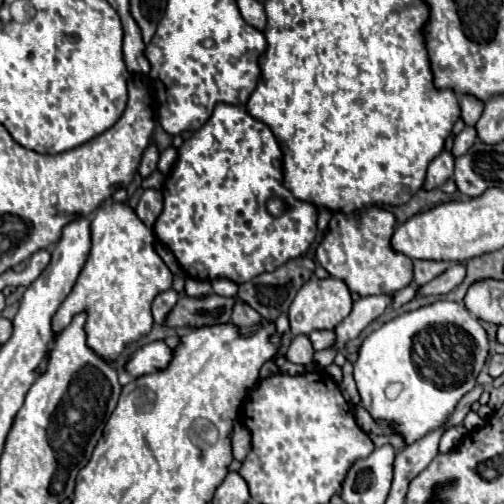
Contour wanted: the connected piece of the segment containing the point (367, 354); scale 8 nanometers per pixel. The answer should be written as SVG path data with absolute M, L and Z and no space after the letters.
M436 301L402 313L370 333L358 349L354 381L360 403L372 419L390 423L392 433L412 445L426 433L442 429L458 401L476 387L474 371L484 367L488 349L486 329L460 303Z

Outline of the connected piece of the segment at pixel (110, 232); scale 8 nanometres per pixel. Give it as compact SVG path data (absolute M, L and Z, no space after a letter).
M114 203L110 207L98 209L92 215L90 235L92 247L86 265L82 267L74 289L58 307L52 329L54 335L62 333L62 329L66 329L66 325L78 313L86 311L86 345L98 357L112 363L126 349L126 345L140 341L150 333L154 325L150 305L158 293L172 287L172 273L152 247L152 229L146 227L124 203Z

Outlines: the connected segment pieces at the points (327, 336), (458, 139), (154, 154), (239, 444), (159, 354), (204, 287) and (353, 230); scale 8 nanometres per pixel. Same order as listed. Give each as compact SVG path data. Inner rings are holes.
M314 331L308 335L310 341L312 341L312 347L318 351L318 349L326 349L334 343L334 331Z
M466 127L462 129L458 135L454 135L454 145L452 145L452 155L460 157L462 153L466 153L470 149L470 145L474 145L476 141L476 129L474 127Z
M150 145L146 151L144 151L144 157L142 157L142 163L138 167L138 173L140 177L148 177L150 173L156 171L156 165L158 165L158 151L156 151L156 145Z
M242 423L234 425L232 451L234 451L234 459L238 459L238 461L244 461L246 453L250 451L250 431Z
M154 341L140 347L134 353L134 357L126 365L126 371L134 377L156 373L166 369L166 365L170 363L170 357L172 357L172 349L164 341Z
M186 279L186 293L190 297L202 297L212 291L208 281L196 281L196 279Z
M378 207L354 211L350 215L334 213L328 225L328 235L318 245L316 261L360 297L392 295L412 283L412 259L392 251L390 247L394 227L394 215Z

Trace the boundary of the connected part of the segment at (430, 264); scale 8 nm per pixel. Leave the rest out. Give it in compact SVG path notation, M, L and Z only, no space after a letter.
M414 261L414 281L416 285L424 285L434 277L442 275L448 267L450 263L444 261Z

